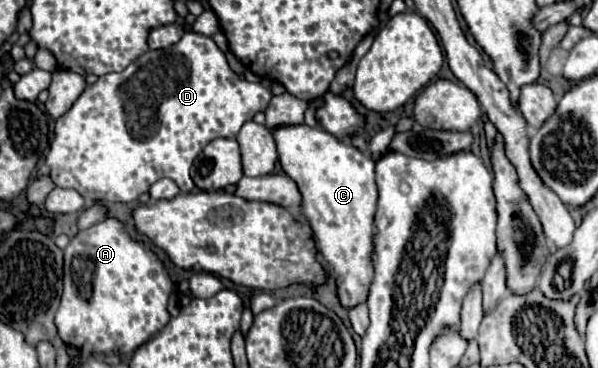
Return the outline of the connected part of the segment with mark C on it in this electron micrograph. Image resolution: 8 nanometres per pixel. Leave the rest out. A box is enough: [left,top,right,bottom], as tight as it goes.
[271,125,377,307]

